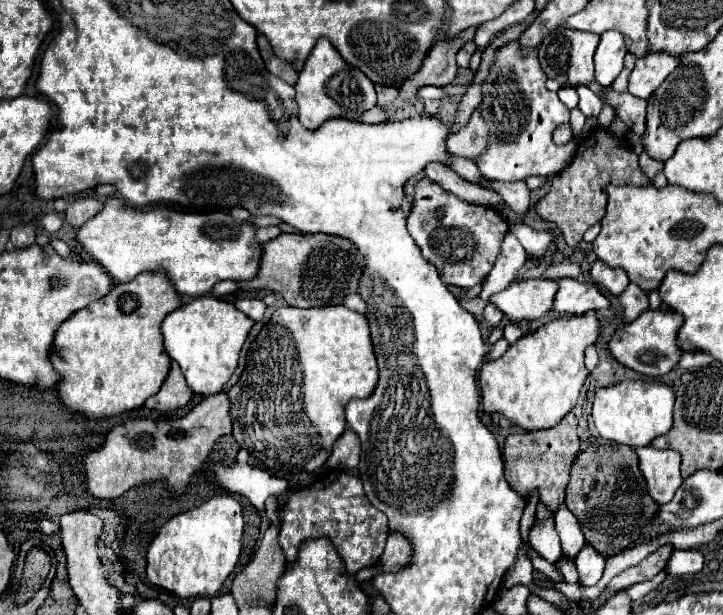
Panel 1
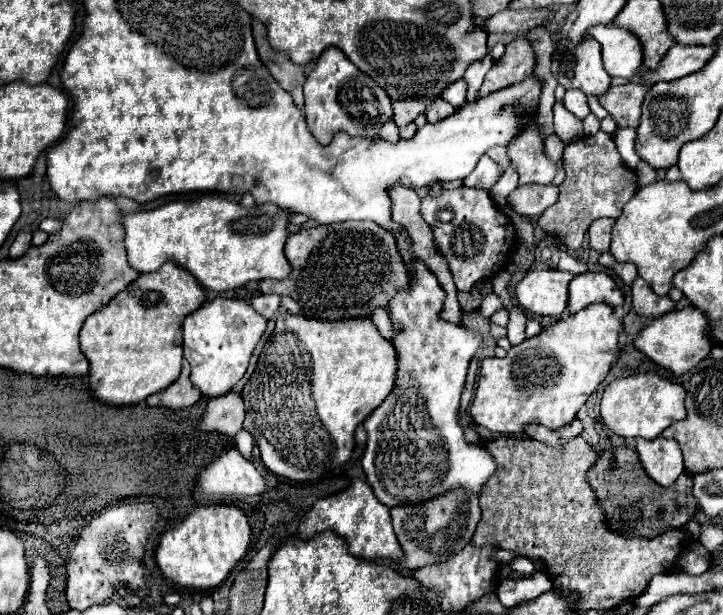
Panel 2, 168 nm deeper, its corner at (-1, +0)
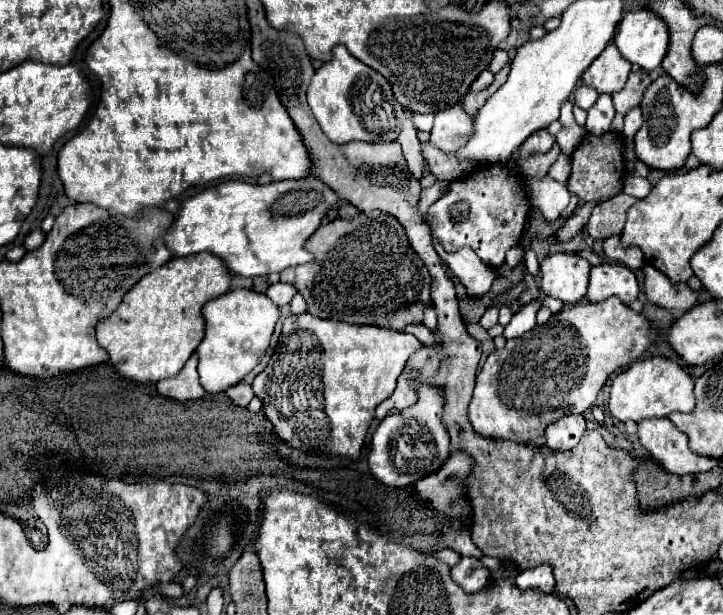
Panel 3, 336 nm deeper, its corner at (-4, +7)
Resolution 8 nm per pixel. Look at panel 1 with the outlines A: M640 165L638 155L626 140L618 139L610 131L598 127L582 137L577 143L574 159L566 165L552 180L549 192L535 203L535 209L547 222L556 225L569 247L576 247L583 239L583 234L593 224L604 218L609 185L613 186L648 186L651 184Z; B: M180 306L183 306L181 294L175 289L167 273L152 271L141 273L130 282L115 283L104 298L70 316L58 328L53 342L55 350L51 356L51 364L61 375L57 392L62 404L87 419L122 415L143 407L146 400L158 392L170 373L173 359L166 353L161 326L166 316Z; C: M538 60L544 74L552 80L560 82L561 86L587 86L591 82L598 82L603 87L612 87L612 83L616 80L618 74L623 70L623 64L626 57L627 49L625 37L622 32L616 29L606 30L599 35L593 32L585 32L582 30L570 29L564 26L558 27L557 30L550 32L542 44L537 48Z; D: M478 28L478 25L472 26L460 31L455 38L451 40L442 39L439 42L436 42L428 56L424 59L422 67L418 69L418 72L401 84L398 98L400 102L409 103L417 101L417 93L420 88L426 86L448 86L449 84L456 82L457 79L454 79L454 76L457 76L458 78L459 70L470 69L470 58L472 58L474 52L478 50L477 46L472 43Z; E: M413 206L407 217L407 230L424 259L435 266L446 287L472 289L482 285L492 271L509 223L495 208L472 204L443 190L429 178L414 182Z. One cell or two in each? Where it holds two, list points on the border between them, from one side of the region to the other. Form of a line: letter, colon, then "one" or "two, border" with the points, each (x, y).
A: one
B: one
C: two, border (600, 35), (593, 55), (595, 80)
D: two, border (471, 42), (469, 40), (457, 52), (456, 66), (458, 70)
E: one

